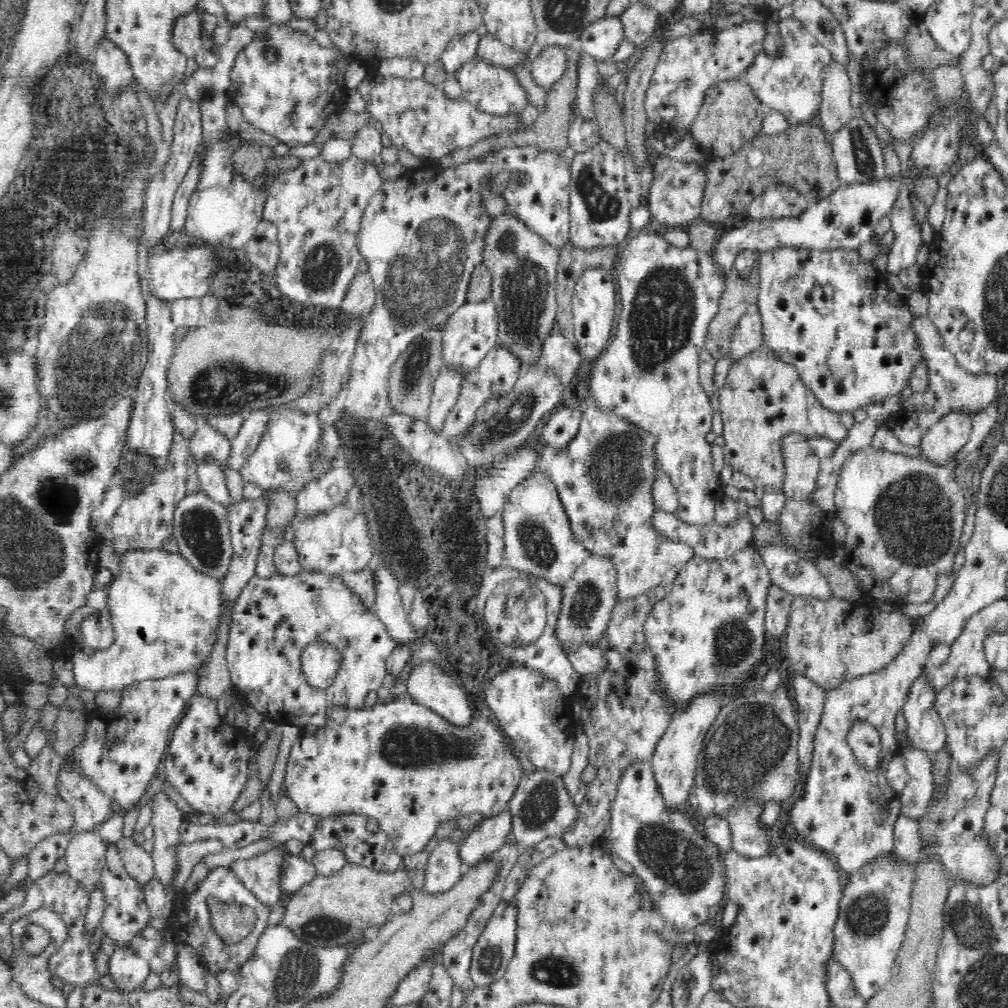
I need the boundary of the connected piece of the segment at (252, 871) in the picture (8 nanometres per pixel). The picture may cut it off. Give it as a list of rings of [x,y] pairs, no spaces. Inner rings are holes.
[[[272,851],[231,864],[236,876],[246,888],[249,888],[268,908],[280,900],[282,889],[279,872],[283,857],[282,851]]]

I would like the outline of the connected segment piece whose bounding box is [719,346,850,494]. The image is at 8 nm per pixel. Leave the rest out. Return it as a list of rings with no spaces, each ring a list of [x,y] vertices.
[[[762,346],[760,349],[752,352],[752,355],[744,355],[742,358],[734,361],[729,368],[729,373],[725,379],[725,383],[723,386],[719,388],[719,401],[721,404],[721,418],[724,423],[724,433],[723,439],[726,441],[724,444],[724,461],[728,463],[734,472],[744,473],[748,475],[748,477],[752,477],[752,480],[758,485],[759,494],[762,494],[762,488],[764,486],[774,486],[776,488],[782,487],[782,478],[783,478],[783,457],[782,457],[782,444],[786,436],[791,433],[796,433],[797,435],[801,435],[804,440],[807,441],[807,438],[813,437],[825,437],[826,439],[830,439],[830,441],[834,441],[839,443],[839,445],[844,444],[846,440],[850,438],[850,432],[846,426],[843,426],[840,421],[840,414],[831,411],[830,409],[824,408],[819,402],[818,399],[814,396],[814,393],[810,392],[804,386],[804,383],[800,380],[798,376],[798,371],[794,370],[794,367],[782,362],[778,357],[772,353],[771,348],[768,346]]]

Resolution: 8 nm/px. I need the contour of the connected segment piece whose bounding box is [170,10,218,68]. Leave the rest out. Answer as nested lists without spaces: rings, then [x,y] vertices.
[[[197,11],[186,12],[173,21],[170,41],[176,51],[184,53],[187,57],[200,59],[203,66],[213,68],[218,61],[218,56],[214,52],[204,53],[200,37],[202,29],[203,24]]]

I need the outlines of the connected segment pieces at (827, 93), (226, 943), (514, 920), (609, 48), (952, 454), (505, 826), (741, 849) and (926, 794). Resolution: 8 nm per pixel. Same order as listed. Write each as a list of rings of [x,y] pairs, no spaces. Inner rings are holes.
[[[830,58],[822,72],[820,120],[828,134],[838,130],[853,118],[854,108],[850,105],[852,82],[844,64]]]
[[[204,898],[208,908],[209,926],[223,948],[232,948],[251,934],[255,916],[248,908],[221,910],[216,899]]]
[[[501,899],[498,906],[492,912],[490,921],[482,932],[478,943],[474,946],[472,962],[472,979],[480,986],[493,984],[496,980],[505,976],[507,964],[514,957],[518,940],[518,906],[515,899],[511,902]]]
[[[600,18],[580,35],[581,48],[598,61],[611,59],[624,38],[619,18]]]
[[[950,415],[930,428],[923,437],[921,459],[954,473],[958,468],[958,452],[970,441],[972,424],[964,415]]]
[[[509,808],[484,819],[466,837],[459,852],[465,868],[500,850],[507,844],[510,832],[513,832],[513,814]]]
[[[748,802],[729,814],[733,850],[748,858],[760,858],[768,854],[769,838],[767,828],[757,822],[763,803]]]
[[[902,736],[898,737],[910,777],[905,789],[901,792],[901,814],[920,821],[928,816],[933,800],[933,756],[920,749],[903,748],[901,743],[904,739]]]

